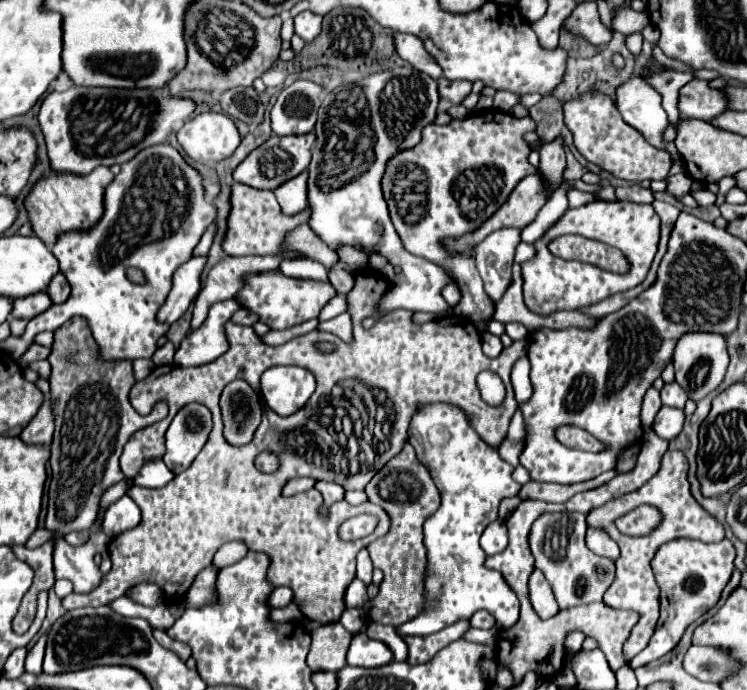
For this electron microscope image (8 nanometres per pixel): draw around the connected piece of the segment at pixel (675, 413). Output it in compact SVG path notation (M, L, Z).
M662 406L656 420L654 420L654 432L664 438L664 440L672 440L682 432L684 426L684 410L676 410L672 406Z

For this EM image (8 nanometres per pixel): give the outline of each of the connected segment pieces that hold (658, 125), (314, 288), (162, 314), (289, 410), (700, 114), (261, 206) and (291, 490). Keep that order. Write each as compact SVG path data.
M634 74L616 90L616 106L624 122L634 126L652 146L668 150L672 160L680 160L676 144L664 140L664 130L670 122L660 104L660 94L652 86Z
M278 268L272 272L264 272L264 274L248 274L248 278L242 282L242 288L236 292L234 300L258 314L260 322L264 322L268 328L272 330L286 330L292 326L298 326L306 320L318 318L322 306L336 296L334 288L330 282L316 282L316 280L298 280L298 278L288 278L284 276Z
M194 256L190 258L180 270L176 270L172 278L172 290L164 302L164 306L158 310L158 322L172 324L176 322L196 300L196 294L202 286L202 272L206 266L206 256Z
M274 366L262 374L262 398L282 416L294 414L314 392L312 372L300 366Z
M690 80L680 90L680 112L684 118L712 120L730 110L726 92L710 88L706 80Z
M240 182L232 184L232 212L228 218L228 234L222 244L224 252L230 256L250 256L250 254L280 254L284 250L284 234L300 224L308 224L308 214L312 210L302 210L294 216L282 212L272 190L256 190Z
M294 478L294 480L286 482L286 486L282 488L282 494L284 496L292 496L292 494L298 494L298 492L314 488L314 484L316 484L314 478Z

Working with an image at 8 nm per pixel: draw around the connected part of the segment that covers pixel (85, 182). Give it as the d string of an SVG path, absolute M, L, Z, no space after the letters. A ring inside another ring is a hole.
M98 166L94 174L86 174L84 178L76 174L52 174L50 170L44 172L44 176L32 186L24 200L34 234L50 248L60 232L92 228L102 216L104 188L112 182L112 178L114 174L104 166Z

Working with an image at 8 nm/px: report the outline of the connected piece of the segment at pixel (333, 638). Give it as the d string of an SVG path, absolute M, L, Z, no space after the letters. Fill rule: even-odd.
M322 624L312 632L312 646L308 652L308 666L318 670L340 670L346 664L346 650L352 634L340 624Z

